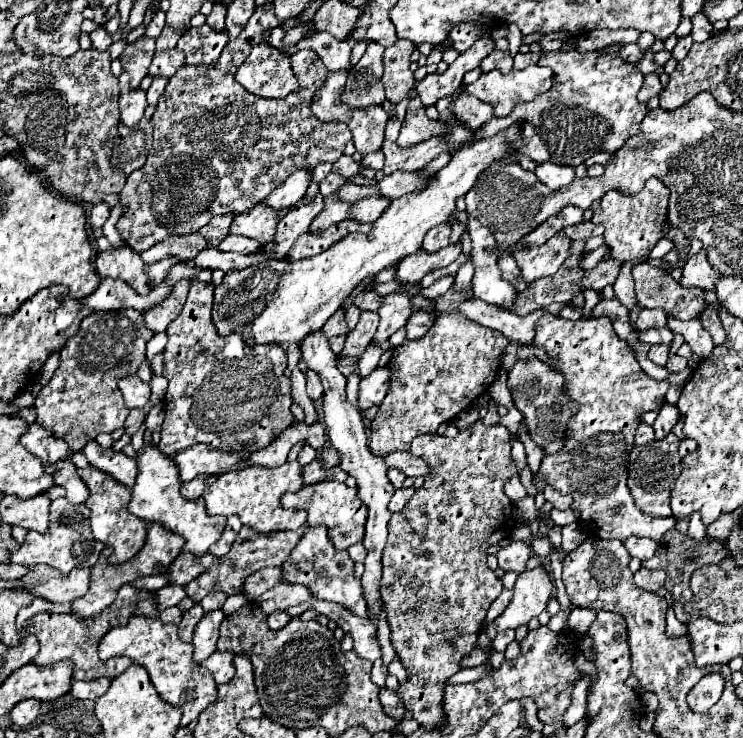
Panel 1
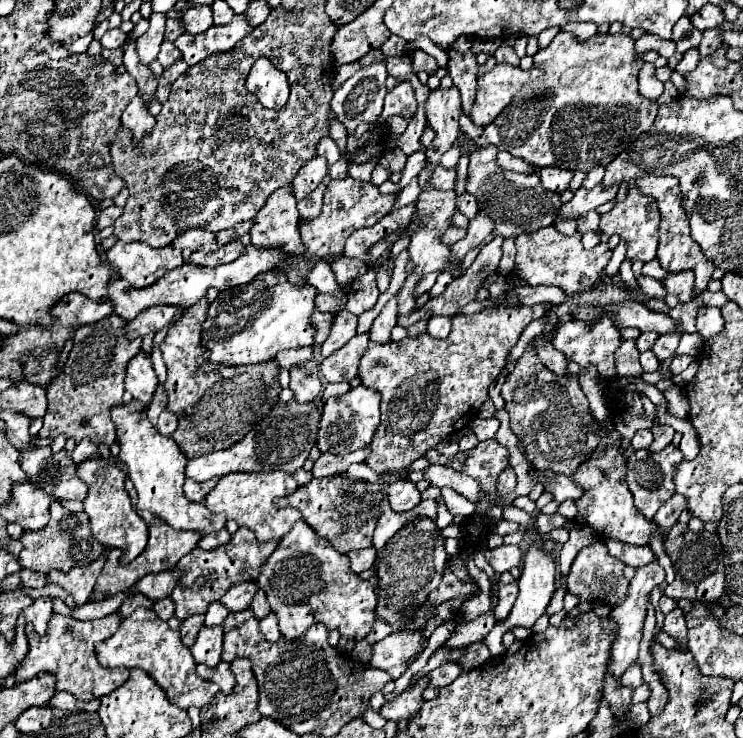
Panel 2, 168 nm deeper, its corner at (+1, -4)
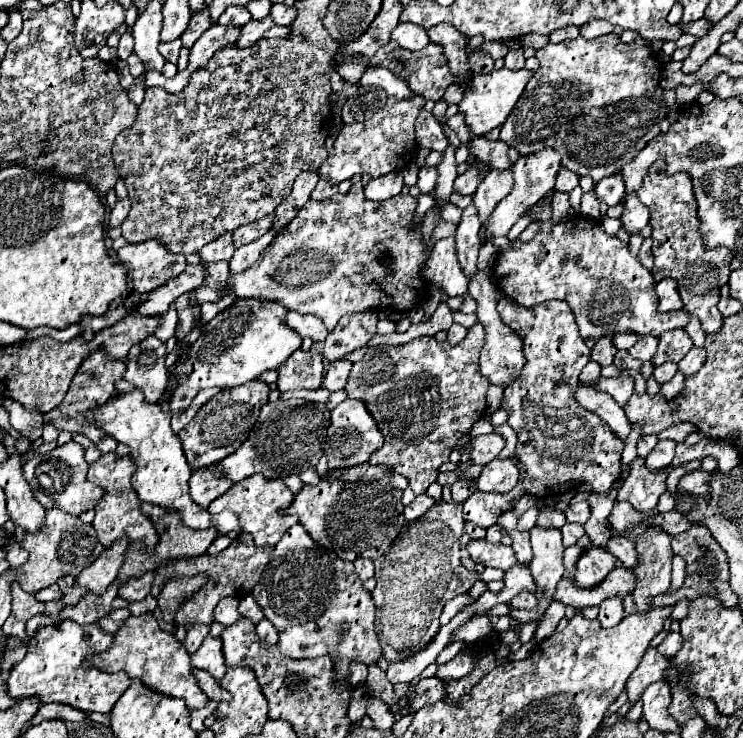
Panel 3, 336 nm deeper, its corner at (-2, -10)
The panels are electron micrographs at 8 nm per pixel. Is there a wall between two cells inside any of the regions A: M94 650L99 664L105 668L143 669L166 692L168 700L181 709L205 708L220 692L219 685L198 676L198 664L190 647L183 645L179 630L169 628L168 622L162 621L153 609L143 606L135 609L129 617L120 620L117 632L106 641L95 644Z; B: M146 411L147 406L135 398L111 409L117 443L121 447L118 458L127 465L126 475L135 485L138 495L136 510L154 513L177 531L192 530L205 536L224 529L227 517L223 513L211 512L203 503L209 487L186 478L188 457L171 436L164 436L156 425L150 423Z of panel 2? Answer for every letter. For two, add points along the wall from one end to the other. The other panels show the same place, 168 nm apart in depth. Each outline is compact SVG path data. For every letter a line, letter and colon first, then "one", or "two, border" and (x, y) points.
A: one
B: two, border (186, 478), (183, 484), (184, 495), (189, 500), (202, 503)

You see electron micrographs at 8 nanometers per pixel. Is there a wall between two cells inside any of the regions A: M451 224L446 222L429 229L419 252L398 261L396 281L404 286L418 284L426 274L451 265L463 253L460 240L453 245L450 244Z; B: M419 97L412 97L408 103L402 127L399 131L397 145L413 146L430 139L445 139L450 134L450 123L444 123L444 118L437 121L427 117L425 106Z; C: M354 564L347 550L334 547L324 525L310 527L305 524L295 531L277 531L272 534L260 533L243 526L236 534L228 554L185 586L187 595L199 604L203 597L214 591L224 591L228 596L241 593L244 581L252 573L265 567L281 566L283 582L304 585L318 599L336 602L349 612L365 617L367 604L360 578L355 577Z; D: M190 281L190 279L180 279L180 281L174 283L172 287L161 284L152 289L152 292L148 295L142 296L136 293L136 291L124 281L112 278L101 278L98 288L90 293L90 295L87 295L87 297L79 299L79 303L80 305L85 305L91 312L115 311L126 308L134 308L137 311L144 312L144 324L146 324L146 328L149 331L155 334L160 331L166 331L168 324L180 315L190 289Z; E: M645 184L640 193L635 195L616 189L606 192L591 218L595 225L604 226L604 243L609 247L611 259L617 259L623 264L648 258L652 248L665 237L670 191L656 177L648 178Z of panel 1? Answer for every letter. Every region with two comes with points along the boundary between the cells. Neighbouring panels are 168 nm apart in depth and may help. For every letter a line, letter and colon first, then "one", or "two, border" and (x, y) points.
A: two, border (450, 245), (448, 244), (436, 252), (426, 252), (422, 248)
B: one
C: two, border (307, 526), (286, 560), (280, 565)
D: two, border (171, 287), (163, 299), (144, 312)
E: one

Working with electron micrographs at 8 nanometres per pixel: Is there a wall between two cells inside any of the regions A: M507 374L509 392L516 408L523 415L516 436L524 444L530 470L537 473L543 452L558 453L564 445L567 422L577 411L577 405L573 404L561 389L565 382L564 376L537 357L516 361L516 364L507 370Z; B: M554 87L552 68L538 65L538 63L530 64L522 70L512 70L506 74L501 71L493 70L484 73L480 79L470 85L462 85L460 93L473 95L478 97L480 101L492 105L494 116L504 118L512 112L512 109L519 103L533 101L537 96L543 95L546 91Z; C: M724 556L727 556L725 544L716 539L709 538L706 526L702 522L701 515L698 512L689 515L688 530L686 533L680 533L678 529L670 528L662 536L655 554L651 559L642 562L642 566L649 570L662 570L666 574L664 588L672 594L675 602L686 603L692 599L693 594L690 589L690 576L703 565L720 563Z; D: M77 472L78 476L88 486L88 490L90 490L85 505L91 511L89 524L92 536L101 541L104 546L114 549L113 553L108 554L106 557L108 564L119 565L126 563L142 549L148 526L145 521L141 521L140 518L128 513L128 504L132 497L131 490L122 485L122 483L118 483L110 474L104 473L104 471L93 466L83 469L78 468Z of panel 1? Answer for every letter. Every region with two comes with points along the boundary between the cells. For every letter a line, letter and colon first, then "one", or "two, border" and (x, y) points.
A: two, border (524, 418), (526, 432), (543, 451)
B: one
C: two, border (684, 533), (694, 540), (709, 538)
D: one

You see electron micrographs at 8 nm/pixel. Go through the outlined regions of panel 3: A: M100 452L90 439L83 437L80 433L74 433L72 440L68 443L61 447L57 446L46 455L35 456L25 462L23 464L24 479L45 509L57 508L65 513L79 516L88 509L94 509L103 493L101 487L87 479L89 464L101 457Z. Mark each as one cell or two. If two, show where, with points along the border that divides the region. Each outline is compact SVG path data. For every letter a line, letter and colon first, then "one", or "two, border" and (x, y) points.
A: two, border (72, 440), (81, 447), (84, 458), (89, 463)

